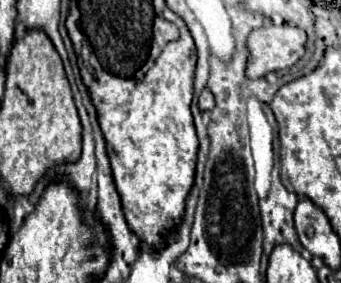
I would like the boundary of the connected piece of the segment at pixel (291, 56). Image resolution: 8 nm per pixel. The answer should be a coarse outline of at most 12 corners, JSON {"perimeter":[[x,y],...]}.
{"perimeter":[[262,26],[246,40],[246,78],[290,68],[304,54],[296,26]]}

